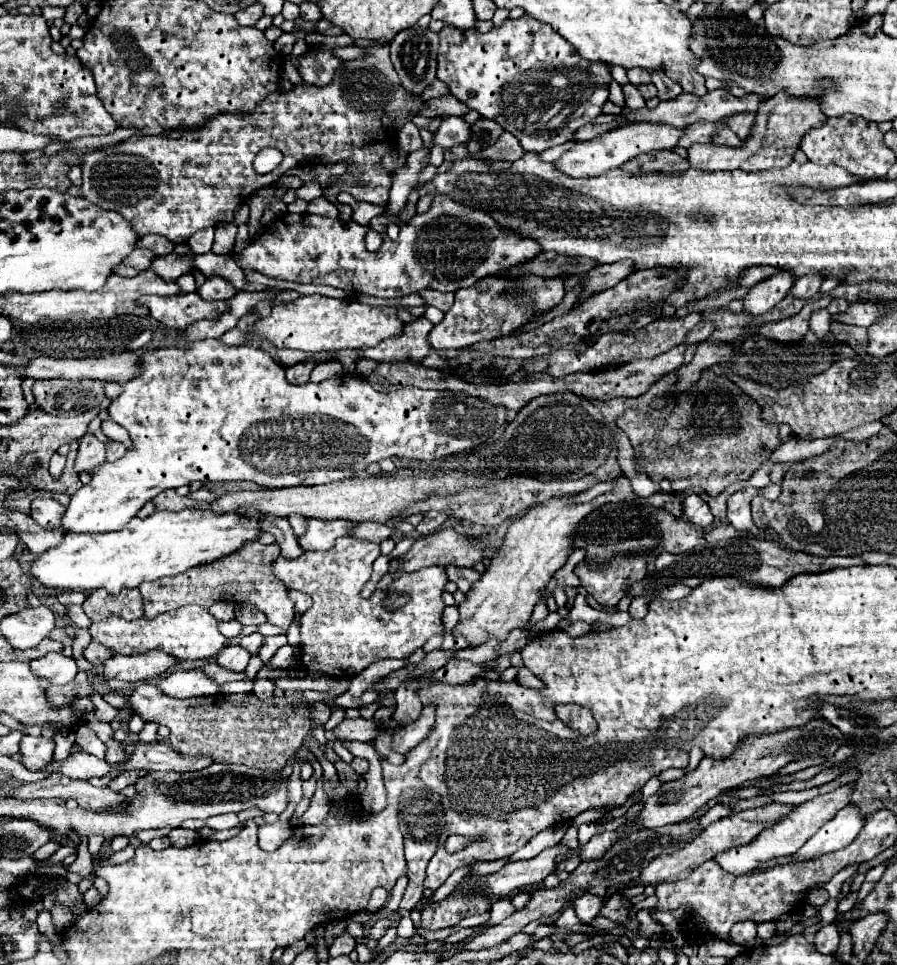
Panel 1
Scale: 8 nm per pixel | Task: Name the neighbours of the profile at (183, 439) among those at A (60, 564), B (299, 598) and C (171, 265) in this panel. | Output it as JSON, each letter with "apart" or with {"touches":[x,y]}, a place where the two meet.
{"A":{"touches":[101,532]},"B":"apart","C":"apart"}

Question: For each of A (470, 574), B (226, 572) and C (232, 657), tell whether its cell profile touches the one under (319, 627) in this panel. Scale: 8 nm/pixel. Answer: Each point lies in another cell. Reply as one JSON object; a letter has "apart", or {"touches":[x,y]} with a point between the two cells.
{"A":{"touches":[446,573]},"B":{"touches":[277,576]},"C":"apart"}

